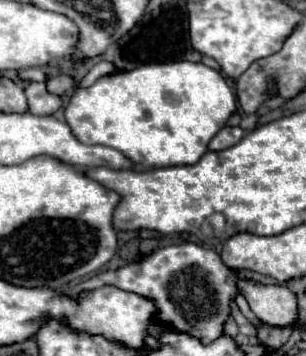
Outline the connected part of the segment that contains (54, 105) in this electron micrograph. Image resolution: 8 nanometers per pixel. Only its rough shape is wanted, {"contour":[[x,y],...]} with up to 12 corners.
{"contour":[[28,82],[24,94],[28,112],[50,116],[62,108],[62,98],[46,90],[46,84]]}

